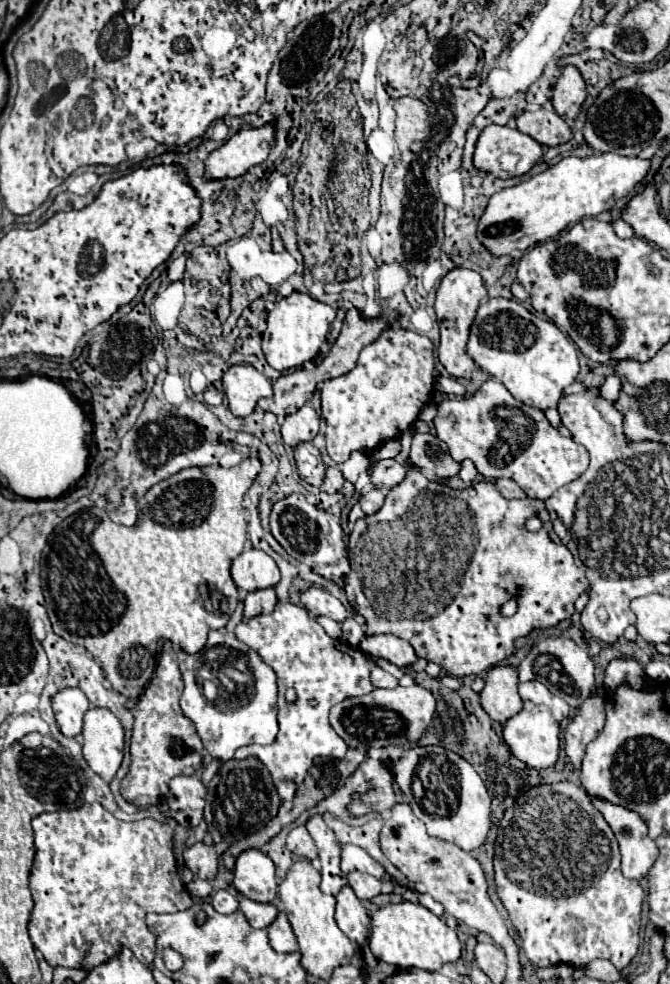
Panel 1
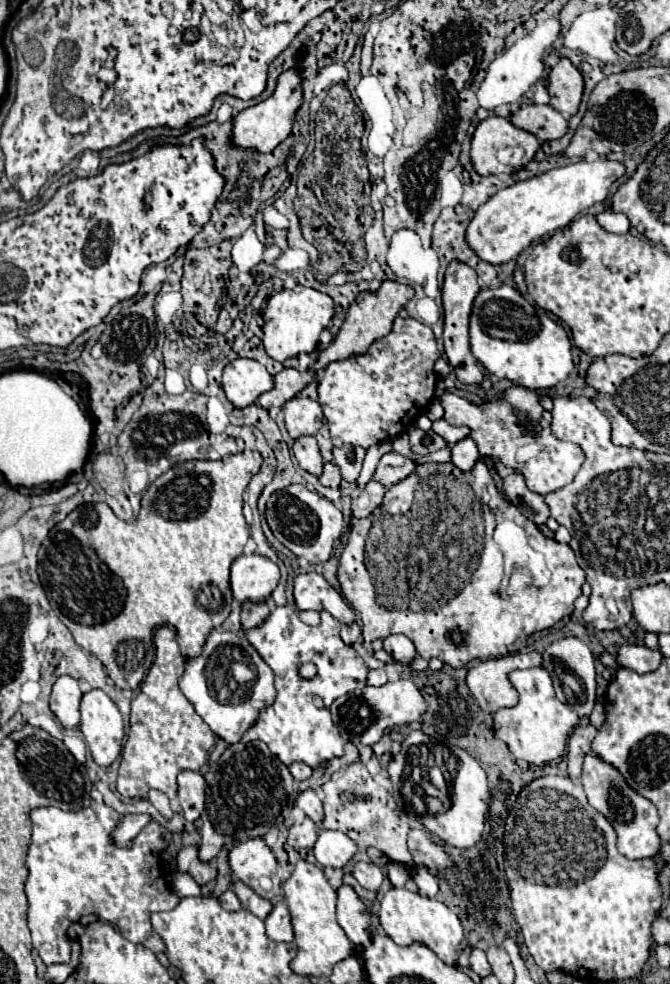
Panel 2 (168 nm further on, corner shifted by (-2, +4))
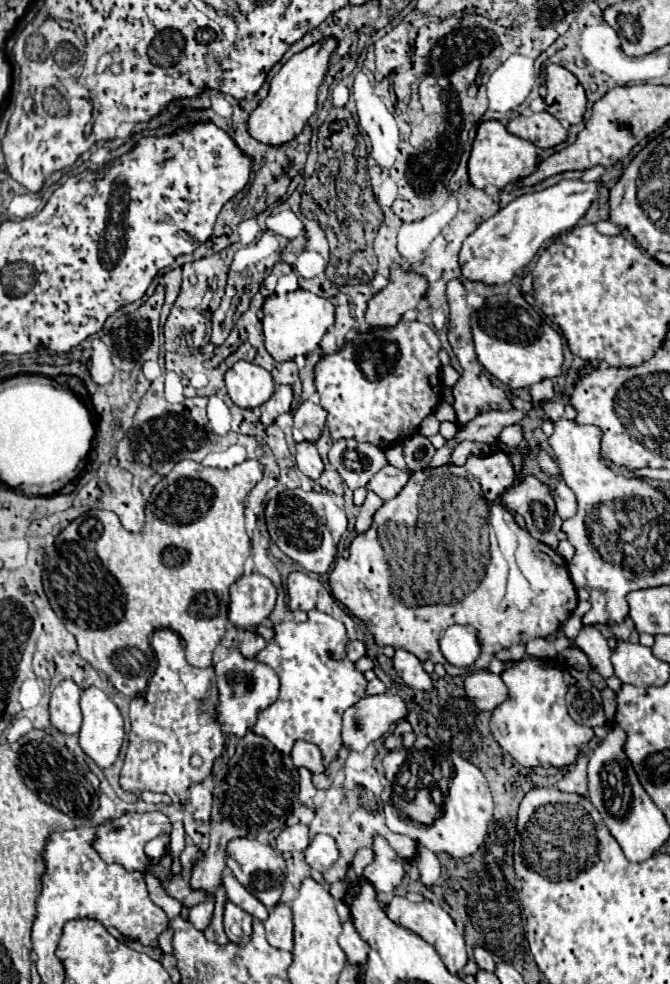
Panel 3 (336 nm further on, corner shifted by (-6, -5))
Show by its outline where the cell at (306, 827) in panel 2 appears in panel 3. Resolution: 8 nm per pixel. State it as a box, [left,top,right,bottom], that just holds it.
[276,824,310,852]

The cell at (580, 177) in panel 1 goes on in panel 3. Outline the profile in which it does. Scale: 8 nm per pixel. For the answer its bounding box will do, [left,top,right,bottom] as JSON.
[460,180,600,284]

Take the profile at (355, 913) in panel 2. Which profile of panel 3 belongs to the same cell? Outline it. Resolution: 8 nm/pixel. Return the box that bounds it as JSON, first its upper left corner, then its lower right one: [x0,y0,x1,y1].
[338,918,370,966]

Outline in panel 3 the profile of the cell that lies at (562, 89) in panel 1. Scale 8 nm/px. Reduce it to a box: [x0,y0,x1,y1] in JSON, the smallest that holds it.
[546,64,586,124]

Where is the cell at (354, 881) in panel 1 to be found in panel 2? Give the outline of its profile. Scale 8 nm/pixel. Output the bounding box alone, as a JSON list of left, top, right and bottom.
[352,863,384,891]

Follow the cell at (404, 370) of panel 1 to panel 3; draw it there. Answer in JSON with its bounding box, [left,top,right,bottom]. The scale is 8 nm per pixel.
[316,320,442,450]

